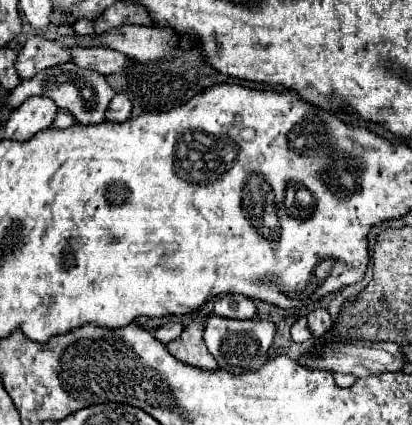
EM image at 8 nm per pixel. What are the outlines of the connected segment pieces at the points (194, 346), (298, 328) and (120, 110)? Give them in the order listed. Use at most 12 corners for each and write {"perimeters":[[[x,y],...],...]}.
{"perimeters":[[[190,323],[168,351],[186,365],[218,369],[204,345],[204,323]],[[306,317],[292,325],[292,341],[304,343],[312,339]],[[124,93],[110,103],[106,121],[122,123],[130,117],[132,103]]]}

